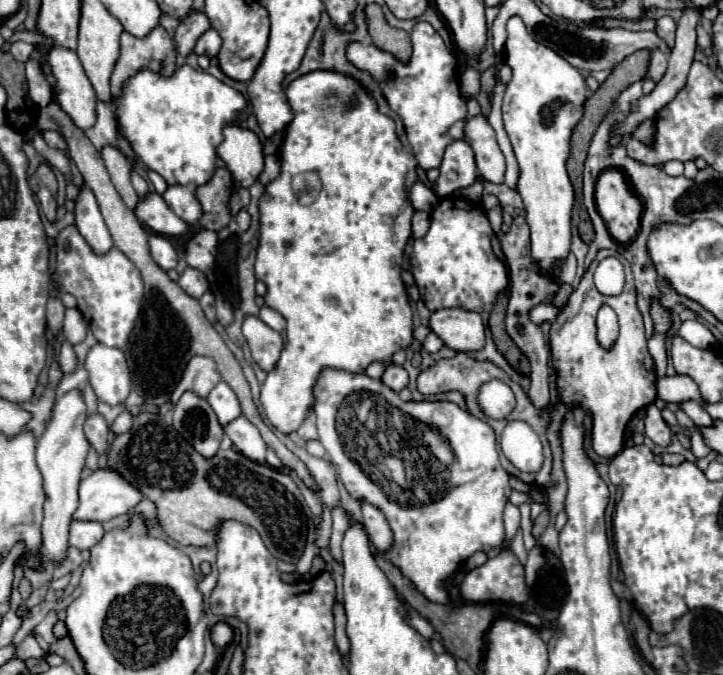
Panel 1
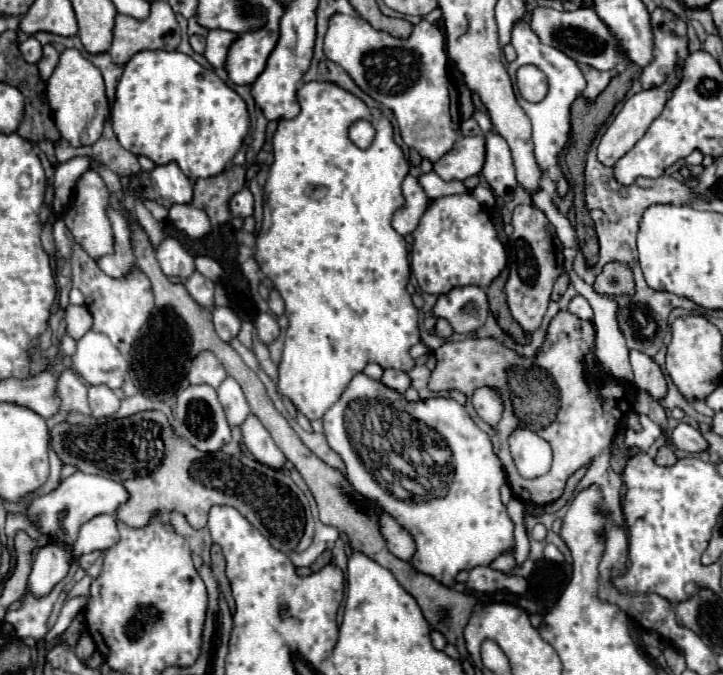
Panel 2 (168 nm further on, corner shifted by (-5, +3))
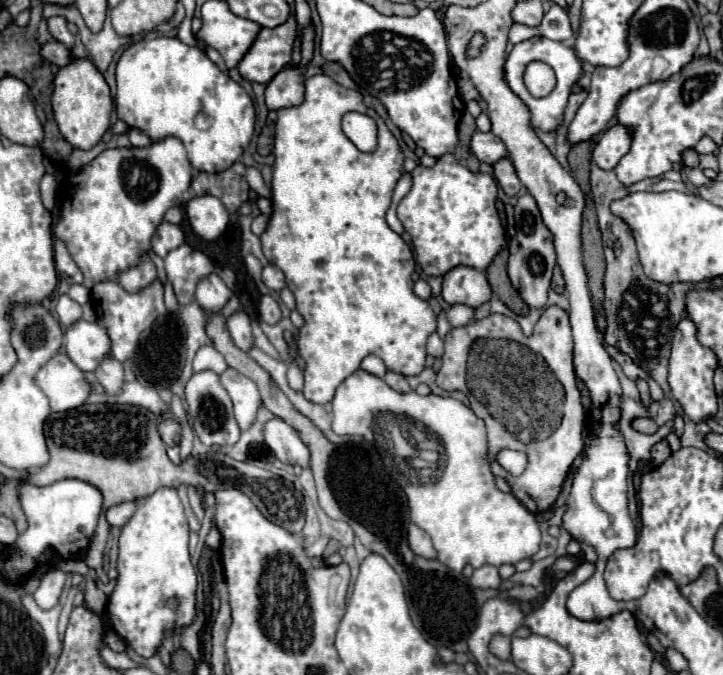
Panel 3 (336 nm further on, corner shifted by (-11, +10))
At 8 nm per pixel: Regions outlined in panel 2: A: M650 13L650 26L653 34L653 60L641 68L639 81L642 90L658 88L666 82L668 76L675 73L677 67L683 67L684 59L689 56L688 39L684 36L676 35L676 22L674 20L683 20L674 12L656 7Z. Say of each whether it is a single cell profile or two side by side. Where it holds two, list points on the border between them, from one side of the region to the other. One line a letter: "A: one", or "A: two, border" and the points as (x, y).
A: one

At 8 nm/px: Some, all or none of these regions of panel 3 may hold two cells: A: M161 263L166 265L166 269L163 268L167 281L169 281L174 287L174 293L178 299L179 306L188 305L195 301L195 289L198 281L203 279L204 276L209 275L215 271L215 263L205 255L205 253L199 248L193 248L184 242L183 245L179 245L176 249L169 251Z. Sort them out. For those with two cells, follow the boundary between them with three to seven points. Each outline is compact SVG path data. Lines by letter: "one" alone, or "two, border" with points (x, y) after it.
A: one

